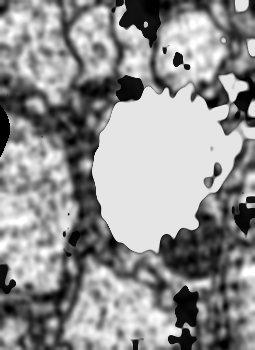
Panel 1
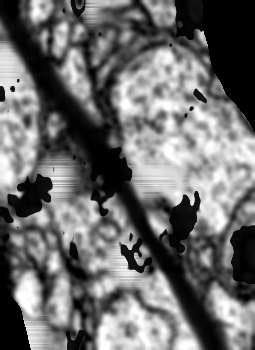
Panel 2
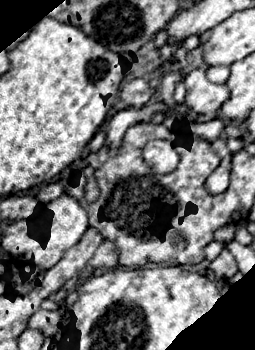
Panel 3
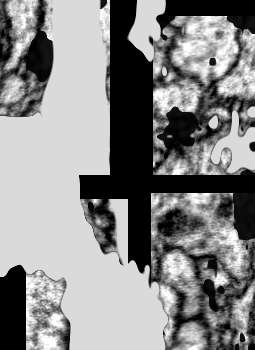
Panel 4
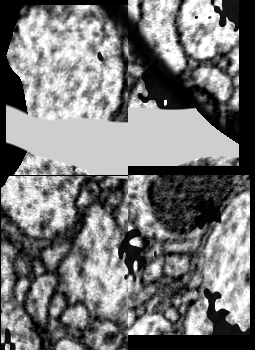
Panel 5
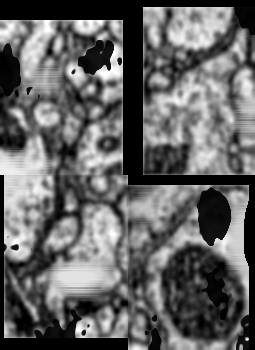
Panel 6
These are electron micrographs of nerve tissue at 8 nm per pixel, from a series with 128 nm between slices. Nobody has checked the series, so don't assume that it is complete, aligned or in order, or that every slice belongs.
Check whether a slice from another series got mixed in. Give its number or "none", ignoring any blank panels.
none

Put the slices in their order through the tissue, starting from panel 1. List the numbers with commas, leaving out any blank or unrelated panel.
1, 5, 2, 3, 6, 4

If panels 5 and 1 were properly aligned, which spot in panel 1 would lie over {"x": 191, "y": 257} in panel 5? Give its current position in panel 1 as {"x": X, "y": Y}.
{"x": 203, "y": 294}

